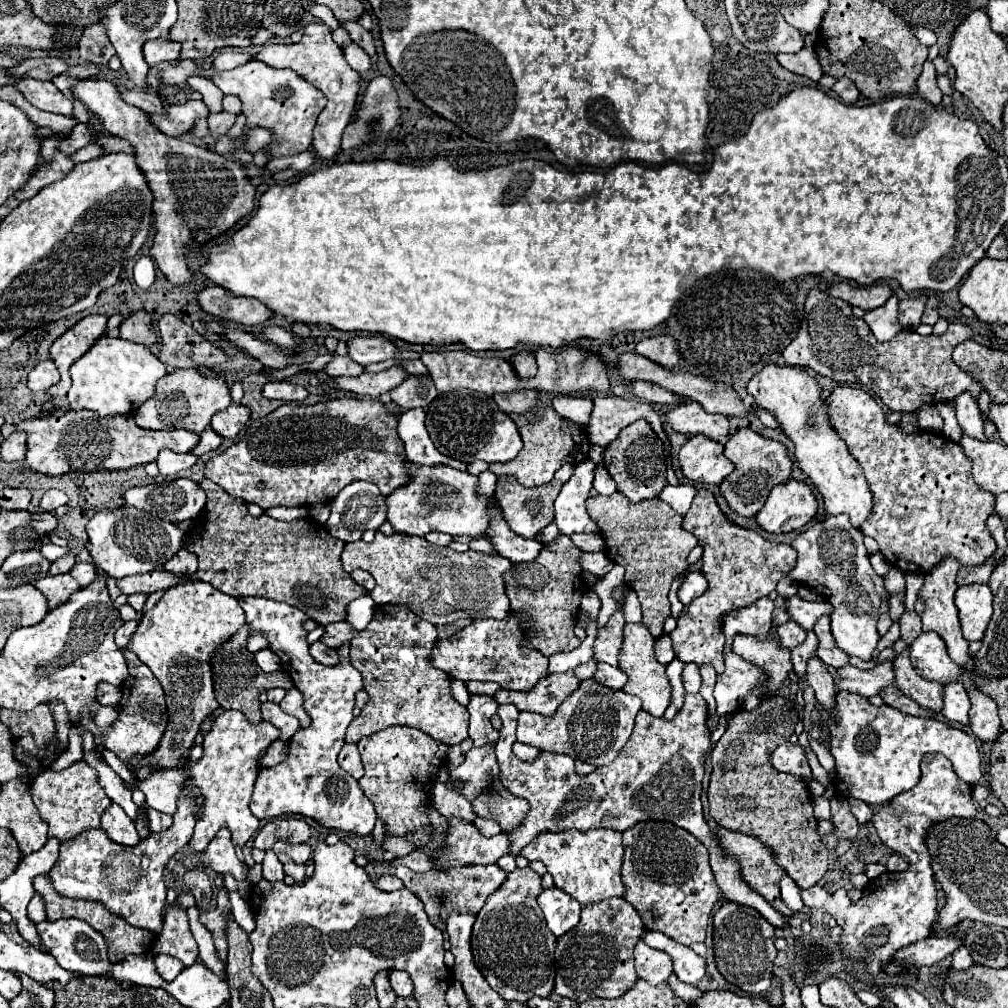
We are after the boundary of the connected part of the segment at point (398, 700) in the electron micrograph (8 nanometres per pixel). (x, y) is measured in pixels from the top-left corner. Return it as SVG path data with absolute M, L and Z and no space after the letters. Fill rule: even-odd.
M379 605L375 609L375 615L371 623L351 641L351 665L361 673L365 691L369 693L369 703L361 709L361 713L351 721L345 741L347 743L359 743L359 739L373 735L375 731L381 731L389 725L407 725L421 729L423 733L431 735L437 741L455 745L469 737L469 713L463 705L455 701L451 695L451 681L447 673L441 673L441 669L435 669L429 665L429 653L433 645L437 643L437 629L417 617L413 611L409 611L403 605Z

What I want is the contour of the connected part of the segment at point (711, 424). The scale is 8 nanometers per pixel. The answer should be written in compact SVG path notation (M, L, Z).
M687 401L679 405L679 409L673 409L665 413L665 423L669 423L675 431L685 435L707 435L713 441L719 441L729 437L729 417L725 415L711 415L701 409L701 405L693 405L693 401Z

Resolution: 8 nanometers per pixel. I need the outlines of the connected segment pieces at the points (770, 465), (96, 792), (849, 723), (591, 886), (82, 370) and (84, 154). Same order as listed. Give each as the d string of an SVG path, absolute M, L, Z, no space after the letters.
M739 429L729 437L725 443L725 457L735 463L735 471L721 481L719 489L725 495L729 507L743 517L757 515L771 489L779 483L785 483L791 477L793 469L793 461L789 459L787 447L783 443L767 439L751 429Z
M85 761L73 763L59 773L51 769L47 769L45 773L39 773L39 777L33 779L33 783L29 785L29 791L41 819L49 827L49 837L57 837L61 841L73 839L85 829L99 827L101 813L111 805L111 799L105 795L103 787L97 783L95 771Z
M849 691L837 693L837 715L839 715L839 733L831 733L829 749L831 749L831 755L835 757L835 763L837 763L839 783L835 783L835 791L839 797L863 799L869 805L889 803L899 793L913 789L917 785L919 775L921 775L921 771L919 771L921 759L929 751L943 753L953 763L957 777L963 779L965 783L975 785L981 779L981 757L979 757L977 743L969 733L965 733L957 727L951 727L951 725L937 721L937 719L905 715L889 705L887 707L873 707L867 697L861 697L861 695L849 693Z
M611 829L589 831L561 831L541 833L535 837L521 855L529 861L543 861L547 873L551 873L555 887L569 893L579 905L593 905L609 897L623 897L625 885L621 881L621 857L623 857L621 833Z
M103 335L93 343L93 347L79 357L71 369L73 385L67 393L71 409L93 409L101 417L131 413L141 407L145 399L155 393L155 383L167 375L165 363L161 363L145 345L125 341L121 337Z
M93 141L93 143L77 149L71 155L71 159L73 159L73 163L83 163L83 161L89 161L89 159L97 159L101 153L103 153L103 145L99 145L97 141Z

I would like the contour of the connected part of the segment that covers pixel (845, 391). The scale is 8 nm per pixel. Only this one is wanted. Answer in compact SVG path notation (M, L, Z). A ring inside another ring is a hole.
M835 387L829 397L825 395L825 401L831 427L847 443L849 453L861 465L873 493L873 513L865 525L861 525L861 531L879 543L883 557L891 567L897 567L903 573L925 575L945 557L953 557L963 565L981 565L995 553L997 543L985 527L985 521L993 511L995 495L979 489L971 479L971 461L965 459L959 443L935 431L921 429L903 433L899 425L887 423L887 415L873 395L857 387Z

